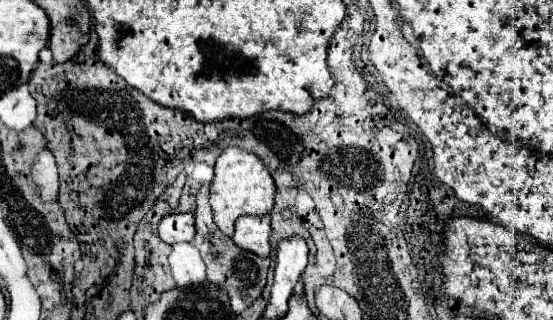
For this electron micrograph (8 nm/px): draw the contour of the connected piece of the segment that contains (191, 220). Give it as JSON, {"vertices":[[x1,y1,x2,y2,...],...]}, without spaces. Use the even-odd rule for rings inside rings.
{"vertices":[[171,213,159,223,159,237,173,245,181,241,191,241,195,237,195,217,193,213]]}

